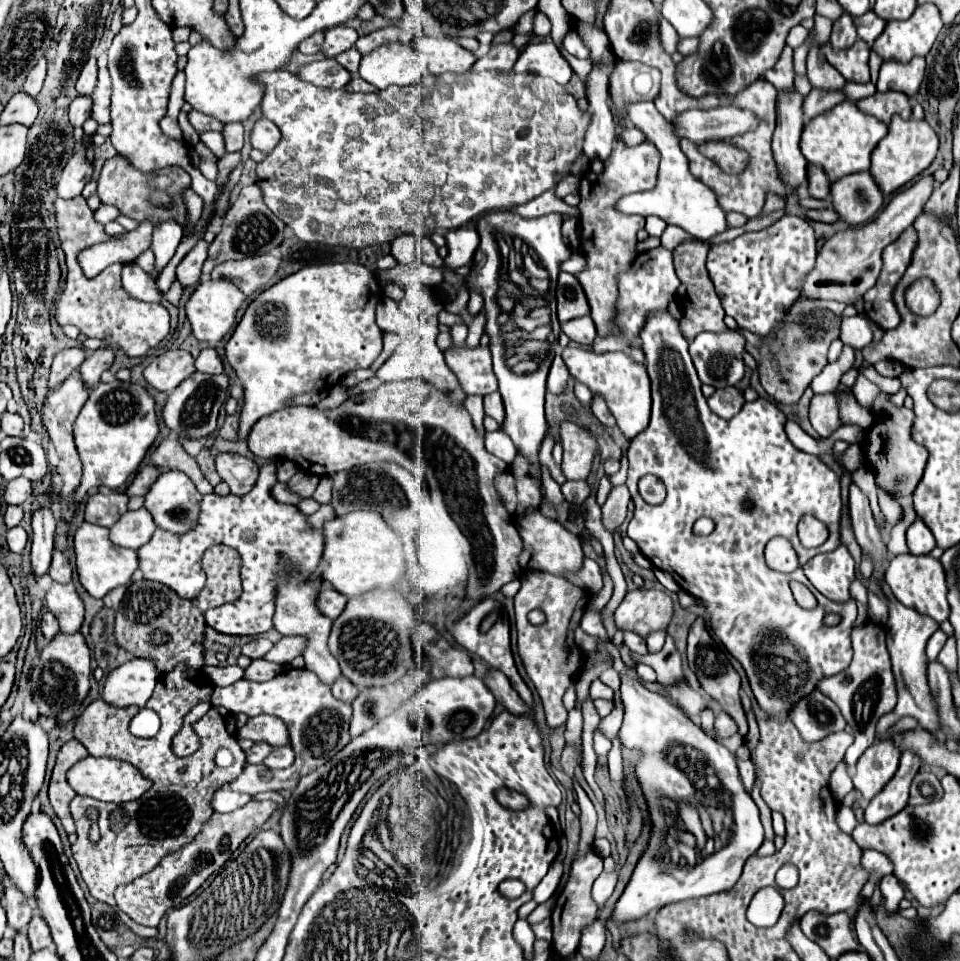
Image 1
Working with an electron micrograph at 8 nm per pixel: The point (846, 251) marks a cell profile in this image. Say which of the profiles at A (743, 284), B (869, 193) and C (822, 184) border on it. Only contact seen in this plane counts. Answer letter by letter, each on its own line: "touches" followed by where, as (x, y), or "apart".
A: touches (809, 272)
B: touches (867, 222)
C: apart

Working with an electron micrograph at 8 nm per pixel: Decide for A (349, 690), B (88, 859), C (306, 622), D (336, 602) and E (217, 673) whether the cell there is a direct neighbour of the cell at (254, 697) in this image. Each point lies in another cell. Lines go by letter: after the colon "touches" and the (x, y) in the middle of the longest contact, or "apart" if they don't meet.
A: touches (336, 697)
B: touches (224, 707)
C: touches (317, 675)
D: apart
E: touches (229, 684)

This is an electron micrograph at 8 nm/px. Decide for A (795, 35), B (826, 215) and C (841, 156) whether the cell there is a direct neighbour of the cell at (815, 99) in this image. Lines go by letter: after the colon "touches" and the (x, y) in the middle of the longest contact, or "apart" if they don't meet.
A: apart
B: apart
C: touches (827, 110)

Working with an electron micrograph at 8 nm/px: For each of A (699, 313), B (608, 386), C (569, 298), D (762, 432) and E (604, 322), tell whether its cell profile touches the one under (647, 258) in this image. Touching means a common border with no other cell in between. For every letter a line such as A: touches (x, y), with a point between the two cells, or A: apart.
A: touches (676, 274)
B: touches (608, 351)
C: apart
D: touches (645, 318)
E: touches (617, 300)

